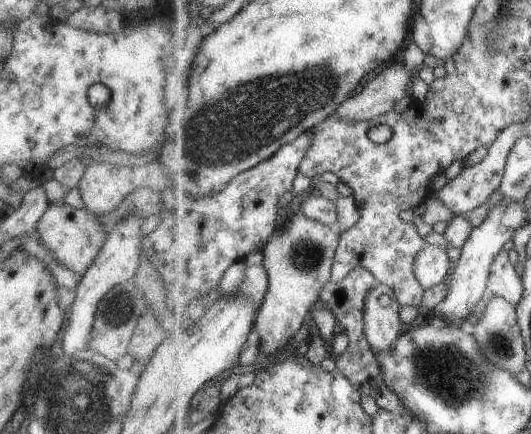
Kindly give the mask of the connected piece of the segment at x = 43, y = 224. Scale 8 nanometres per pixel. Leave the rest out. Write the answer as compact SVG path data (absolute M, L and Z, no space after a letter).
M50 203L36 222L35 230L40 235L39 242L58 260L58 263L76 274L83 275L86 268L92 264L94 256L100 252L107 233L98 215L88 210L76 210L66 204Z

